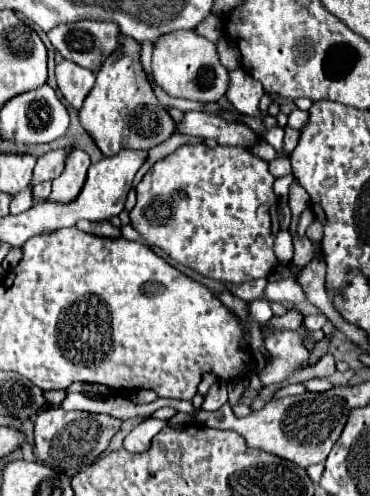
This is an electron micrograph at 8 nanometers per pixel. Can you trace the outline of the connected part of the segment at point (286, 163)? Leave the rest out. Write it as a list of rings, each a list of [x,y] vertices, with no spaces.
[[[272,160],[270,162],[270,174],[274,176],[274,178],[280,178],[280,176],[286,176],[286,174],[290,174],[292,170],[290,170],[290,160]]]

